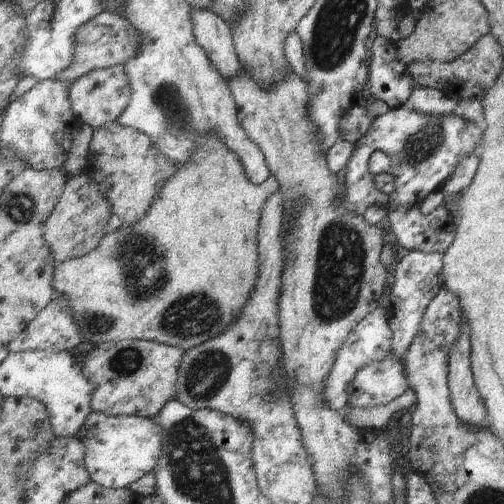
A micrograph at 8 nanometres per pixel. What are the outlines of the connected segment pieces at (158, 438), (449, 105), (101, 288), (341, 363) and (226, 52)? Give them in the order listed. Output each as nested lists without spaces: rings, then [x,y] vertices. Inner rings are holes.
[[[92,411],[85,420],[79,439],[86,448],[86,466],[91,481],[107,489],[128,488],[133,482],[154,472],[162,456],[163,428],[147,417],[106,416]]]
[[[414,87],[404,106],[413,110],[413,112],[445,116],[445,114],[456,112],[457,99],[446,98],[445,95],[433,87]]]
[[[209,132],[203,136],[198,144],[195,144],[194,151],[191,152],[189,160],[185,164],[177,164],[175,174],[163,184],[159,190],[159,196],[155,198],[155,203],[151,204],[147,216],[135,224],[126,224],[119,230],[110,232],[101,240],[101,244],[90,254],[80,258],[73,258],[67,262],[59,263],[54,271],[54,288],[58,294],[63,294],[71,306],[71,316],[79,326],[83,334],[82,343],[102,344],[103,342],[120,342],[123,340],[143,340],[156,341],[171,347],[181,348],[184,352],[189,348],[198,347],[199,344],[206,343],[207,340],[219,336],[223,328],[228,328],[240,315],[242,309],[246,307],[247,300],[250,299],[251,290],[255,286],[257,277],[257,242],[256,233],[261,214],[261,208],[265,200],[269,200],[271,194],[280,191],[277,182],[270,176],[262,184],[253,185],[250,180],[245,180],[245,170],[238,157],[223,144],[219,136]],[[147,254],[149,254],[149,280],[145,278],[145,268],[147,268]]]
[[[375,308],[373,312],[367,314],[347,336],[345,341],[341,344],[341,348],[335,352],[335,360],[333,366],[329,370],[329,374],[323,380],[323,402],[331,412],[338,412],[346,406],[347,403],[347,388],[351,386],[353,376],[356,376],[358,369],[367,364],[367,362],[377,362],[377,360],[385,359],[391,355],[389,344],[391,344],[391,332],[387,328],[385,320],[385,311],[383,309]]]
[[[190,8],[190,22],[194,40],[205,50],[206,56],[222,74],[225,82],[233,76],[238,76],[242,66],[234,49],[233,34],[230,33],[226,21],[209,9]]]

